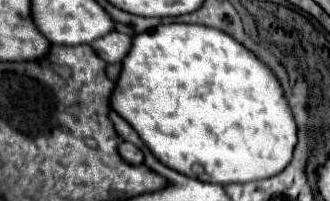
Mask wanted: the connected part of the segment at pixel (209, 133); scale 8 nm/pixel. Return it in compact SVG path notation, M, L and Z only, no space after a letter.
M172 23L172 25L160 25L156 29L144 31L140 35L134 37L134 45L130 49L130 53L124 59L124 69L122 75L118 79L118 85L114 89L114 111L118 111L142 137L142 141L150 147L150 151L170 169L200 179L200 181L210 181L210 183L218 183L218 185L228 185L228 183L248 183L248 181L260 181L260 179L268 179L278 175L282 169L286 169L286 165L292 161L292 151L298 143L298 127L296 127L296 119L292 115L292 109L286 101L284 89L276 77L276 73L264 63L260 61L250 49L246 49L242 43L238 43L232 35L214 29L214 27L206 27L206 25L186 25L186 23Z

